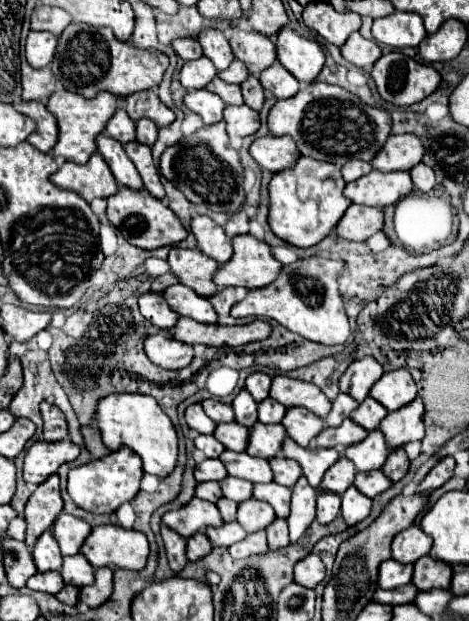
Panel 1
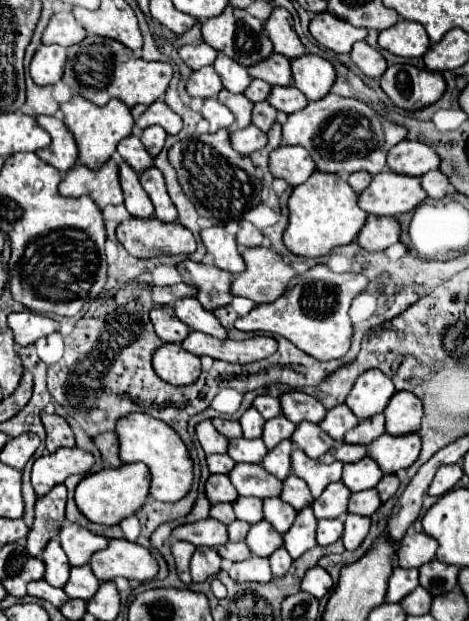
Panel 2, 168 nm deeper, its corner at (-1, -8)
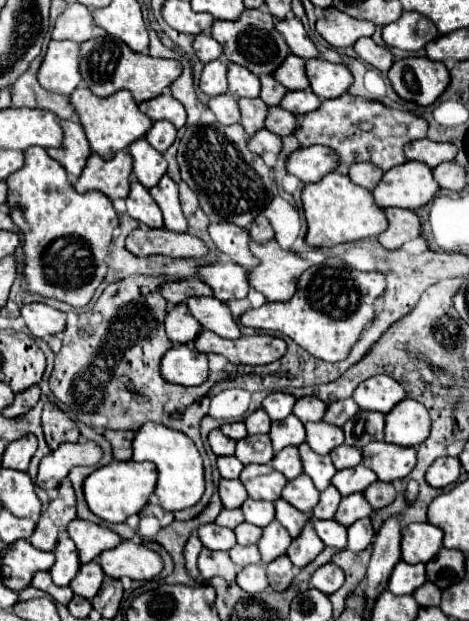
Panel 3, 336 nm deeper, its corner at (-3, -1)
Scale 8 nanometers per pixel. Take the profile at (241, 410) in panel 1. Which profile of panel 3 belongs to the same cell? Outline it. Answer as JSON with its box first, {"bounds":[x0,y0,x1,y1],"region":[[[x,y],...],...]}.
{"bounds":[245,408,271,434],"region":[[[259,408],[245,418],[245,426],[247,426],[249,434],[267,434],[269,426],[271,426],[271,418],[267,416],[267,412],[263,408]]]}

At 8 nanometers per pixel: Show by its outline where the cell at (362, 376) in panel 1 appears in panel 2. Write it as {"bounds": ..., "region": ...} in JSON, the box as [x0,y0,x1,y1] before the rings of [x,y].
{"bounds":[345,369,395,419],"region":[[[371,369],[369,373],[363,373],[355,381],[345,403],[353,409],[353,413],[359,419],[369,419],[385,411],[393,393],[395,393],[393,381],[379,369]]]}

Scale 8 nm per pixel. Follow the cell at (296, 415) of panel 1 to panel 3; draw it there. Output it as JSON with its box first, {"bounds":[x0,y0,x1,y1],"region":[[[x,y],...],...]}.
{"bounds":[307,422,343,454],"region":[[[307,422],[307,444],[317,454],[329,454],[335,446],[343,444],[343,430],[339,426],[329,426],[327,422]]]}

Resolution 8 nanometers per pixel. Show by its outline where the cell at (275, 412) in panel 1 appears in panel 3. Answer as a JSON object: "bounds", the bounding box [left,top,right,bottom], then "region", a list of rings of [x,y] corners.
{"bounds":[269,414,305,452],"region":[[[295,414],[287,416],[285,420],[275,420],[275,422],[271,422],[269,438],[273,442],[275,452],[279,452],[285,446],[299,446],[301,442],[305,442],[303,422],[297,420]]]}

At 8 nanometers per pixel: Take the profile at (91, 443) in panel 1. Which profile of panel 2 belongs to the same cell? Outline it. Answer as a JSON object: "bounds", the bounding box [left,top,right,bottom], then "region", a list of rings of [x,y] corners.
{"bounds":[93,433,123,467],"region":[[[103,433],[103,435],[97,435],[93,441],[95,441],[97,449],[101,451],[101,457],[107,467],[121,467],[123,465],[123,461],[119,459],[117,433]]]}

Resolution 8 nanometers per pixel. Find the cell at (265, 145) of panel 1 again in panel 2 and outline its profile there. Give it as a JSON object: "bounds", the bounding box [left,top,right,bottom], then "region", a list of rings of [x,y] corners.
{"bounds":[269,145,317,187],"region":[[[281,145],[279,149],[275,149],[271,153],[269,169],[275,177],[285,179],[291,187],[297,187],[303,181],[307,181],[307,177],[311,177],[311,173],[317,169],[317,165],[311,159],[311,155],[307,153],[307,149]]]}

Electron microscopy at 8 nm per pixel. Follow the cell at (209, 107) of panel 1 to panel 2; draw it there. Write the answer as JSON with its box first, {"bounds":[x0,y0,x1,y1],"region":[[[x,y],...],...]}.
{"bounds":[201,99,235,133],"region":[[[205,99],[201,115],[211,123],[211,133],[225,129],[225,127],[231,127],[235,121],[233,113],[223,103],[219,103],[217,99]]]}

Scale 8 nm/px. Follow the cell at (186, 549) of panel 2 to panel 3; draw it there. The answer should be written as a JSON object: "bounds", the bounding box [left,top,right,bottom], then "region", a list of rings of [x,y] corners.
{"bounds":[183,534,203,580],"region":[[[191,534],[191,538],[189,538],[187,544],[185,544],[185,550],[183,550],[187,574],[189,574],[191,578],[195,578],[195,580],[199,578],[199,570],[197,570],[197,556],[199,556],[201,548],[203,548],[203,544],[201,544],[201,540],[197,538],[197,534]]]}

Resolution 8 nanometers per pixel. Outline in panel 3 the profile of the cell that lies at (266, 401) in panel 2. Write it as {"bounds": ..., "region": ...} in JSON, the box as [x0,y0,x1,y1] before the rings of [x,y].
{"bounds":[263,392,295,420],"region":[[[269,392],[267,398],[263,400],[265,412],[271,416],[271,420],[283,420],[285,416],[291,414],[295,404],[295,398],[287,392]]]}

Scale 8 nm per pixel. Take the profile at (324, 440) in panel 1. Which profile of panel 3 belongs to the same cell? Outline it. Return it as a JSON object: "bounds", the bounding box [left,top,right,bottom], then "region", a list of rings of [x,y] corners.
{"bounds":[329,444,363,470],"region":[[[341,444],[335,450],[331,450],[329,456],[331,456],[333,464],[337,466],[337,470],[341,470],[341,468],[353,468],[353,466],[361,464],[361,460],[363,460],[361,450],[357,450],[355,446],[347,446],[347,444]]]}

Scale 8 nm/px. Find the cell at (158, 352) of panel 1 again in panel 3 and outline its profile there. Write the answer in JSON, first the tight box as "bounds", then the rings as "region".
{"bounds":[161,344,209,386],"region":[[[175,344],[161,360],[161,376],[171,384],[197,386],[209,374],[207,356],[197,352],[191,344]]]}

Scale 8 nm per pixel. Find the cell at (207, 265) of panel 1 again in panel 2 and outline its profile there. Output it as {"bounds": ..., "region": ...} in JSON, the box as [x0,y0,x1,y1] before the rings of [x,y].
{"bounds":[177,259,233,311],"region":[[[185,259],[177,265],[179,273],[183,275],[183,281],[193,285],[197,289],[197,299],[199,303],[213,311],[217,307],[225,307],[231,303],[231,281],[233,273],[223,271],[215,265],[205,265],[205,263],[195,263],[191,259]]]}

